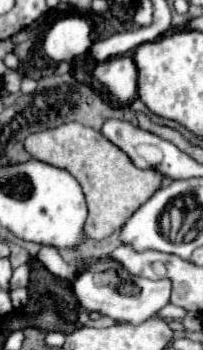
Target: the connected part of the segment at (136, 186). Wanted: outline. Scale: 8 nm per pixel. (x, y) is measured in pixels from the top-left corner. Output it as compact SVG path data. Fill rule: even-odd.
M64 123L54 129L32 133L24 141L24 149L34 159L62 167L78 179L88 203L84 227L84 235L88 239L106 239L120 231L126 219L130 219L130 215L134 215L134 211L144 205L162 183L162 175L158 171L134 167L134 163L126 159L124 151L118 151L118 147L114 147L114 143L110 143L100 131L82 123Z

